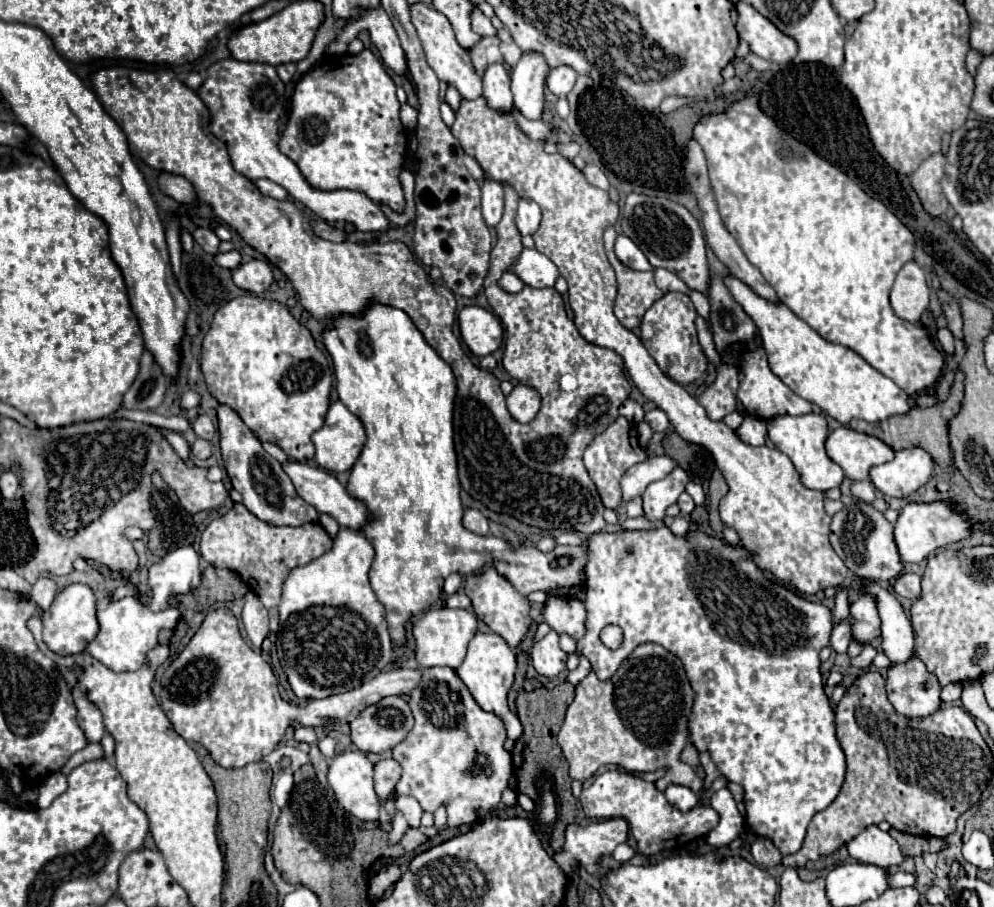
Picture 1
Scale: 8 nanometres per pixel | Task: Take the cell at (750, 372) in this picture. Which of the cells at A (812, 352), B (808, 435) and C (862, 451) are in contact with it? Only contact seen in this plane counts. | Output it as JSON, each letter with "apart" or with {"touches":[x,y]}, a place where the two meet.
{"A":{"touches":[784,383]},"B":{"touches":[790,414]},"C":"apart"}

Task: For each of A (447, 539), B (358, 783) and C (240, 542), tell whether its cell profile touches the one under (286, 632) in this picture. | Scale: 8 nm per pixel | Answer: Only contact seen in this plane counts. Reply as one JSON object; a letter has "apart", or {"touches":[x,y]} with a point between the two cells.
{"A":{"touches":[372,587]},"B":"apart","C":{"touches":[288,576]}}

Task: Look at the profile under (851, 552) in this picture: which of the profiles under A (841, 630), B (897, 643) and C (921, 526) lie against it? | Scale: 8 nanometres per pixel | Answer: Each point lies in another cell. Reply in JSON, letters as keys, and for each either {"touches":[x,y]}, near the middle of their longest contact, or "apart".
{"A":"apart","B":{"touches":[871,580]},"C":{"touches":[896,544]}}

